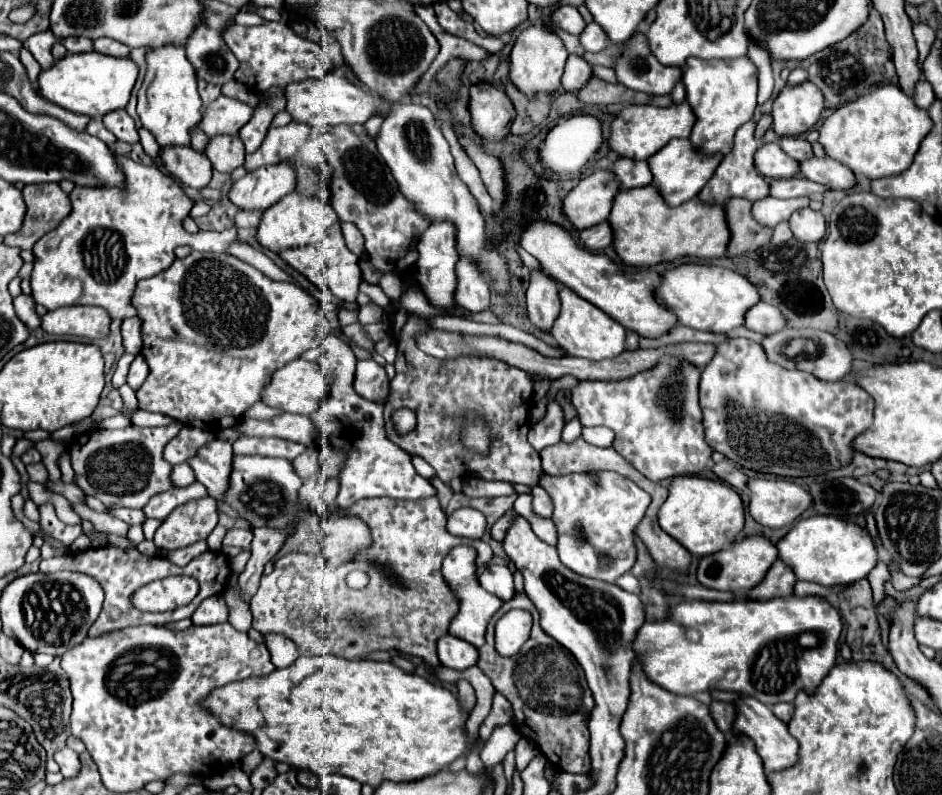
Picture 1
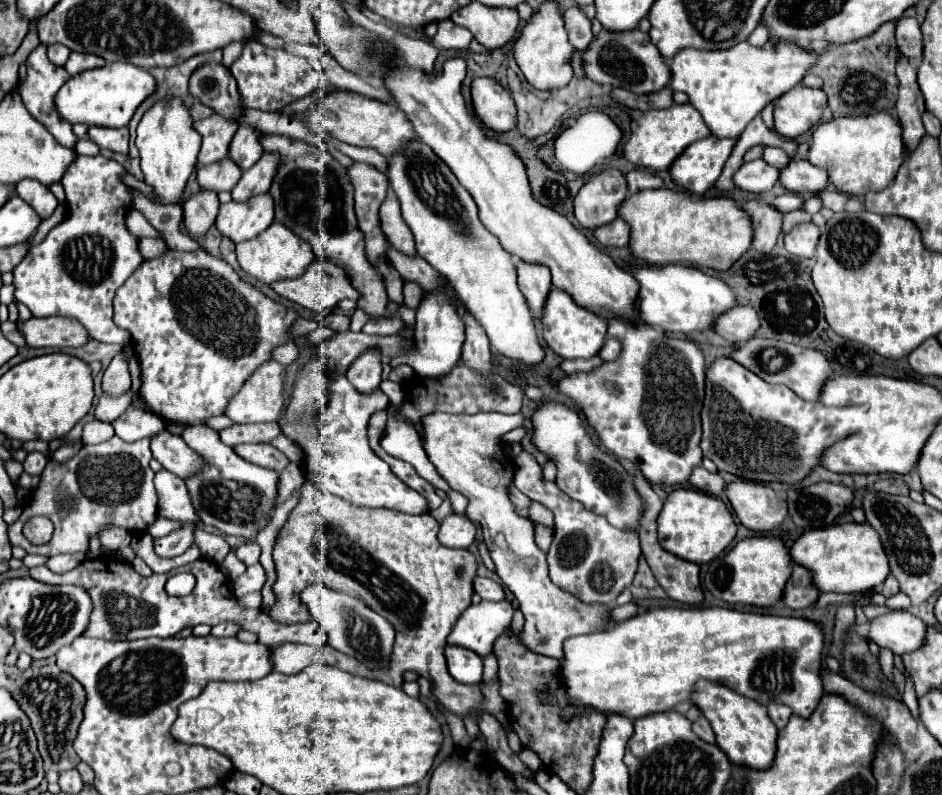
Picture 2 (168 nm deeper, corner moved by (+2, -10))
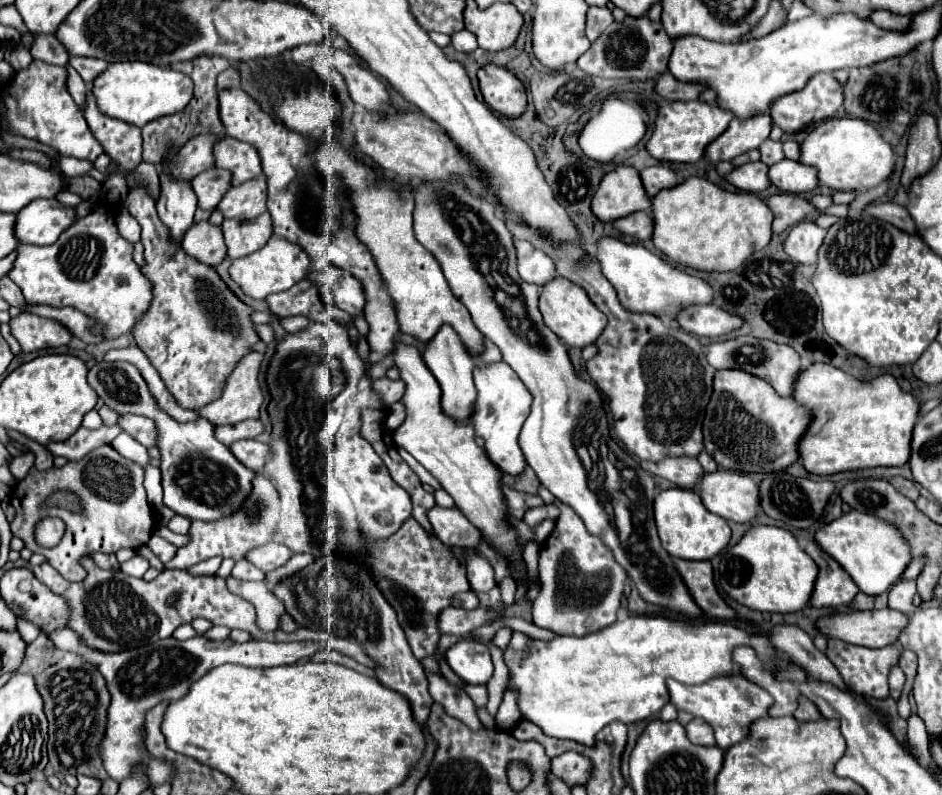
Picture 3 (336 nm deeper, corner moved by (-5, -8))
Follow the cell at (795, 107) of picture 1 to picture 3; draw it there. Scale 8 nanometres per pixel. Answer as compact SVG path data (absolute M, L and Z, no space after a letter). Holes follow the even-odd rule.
M815 73L801 91L793 91L789 95L781 95L771 103L769 115L773 123L779 125L785 133L799 133L807 129L811 123L819 123L831 119L843 103L843 85L835 79L833 73Z

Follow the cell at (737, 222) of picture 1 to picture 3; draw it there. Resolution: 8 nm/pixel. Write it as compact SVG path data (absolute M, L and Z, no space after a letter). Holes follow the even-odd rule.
M779 193L767 199L767 205L775 211L775 223L773 231L783 233L785 229L797 225L799 221L807 219L817 209L803 197L803 195L791 195L791 193Z

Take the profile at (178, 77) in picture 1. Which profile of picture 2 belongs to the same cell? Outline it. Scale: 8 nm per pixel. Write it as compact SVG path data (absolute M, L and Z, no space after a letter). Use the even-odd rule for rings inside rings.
M172 97L168 103L168 109L148 109L138 125L138 137L136 147L140 151L142 159L142 171L144 181L154 187L154 193L160 197L160 203L178 203L182 197L184 185L196 165L196 157L200 151L200 133L192 127L192 115L190 109L184 105L182 97Z

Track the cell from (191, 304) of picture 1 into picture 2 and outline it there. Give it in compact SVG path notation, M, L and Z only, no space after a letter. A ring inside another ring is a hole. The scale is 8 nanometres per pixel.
M170 249L158 259L148 259L114 297L114 323L130 333L130 345L142 367L140 399L160 419L178 425L206 425L210 417L224 415L228 401L260 365L272 359L272 351L294 341L290 329L298 319L294 309L266 297L240 279L224 259L204 251L180 253Z

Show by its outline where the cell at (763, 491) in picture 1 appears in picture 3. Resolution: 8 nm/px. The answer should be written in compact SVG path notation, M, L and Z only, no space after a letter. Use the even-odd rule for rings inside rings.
M717 469L715 473L703 473L697 493L707 511L727 521L751 521L759 507L757 483L737 471Z

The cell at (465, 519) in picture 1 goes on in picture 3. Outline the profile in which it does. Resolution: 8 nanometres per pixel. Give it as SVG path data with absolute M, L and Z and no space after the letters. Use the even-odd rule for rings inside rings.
M433 507L427 511L429 523L435 531L435 537L447 547L475 547L479 545L479 529L459 511Z

